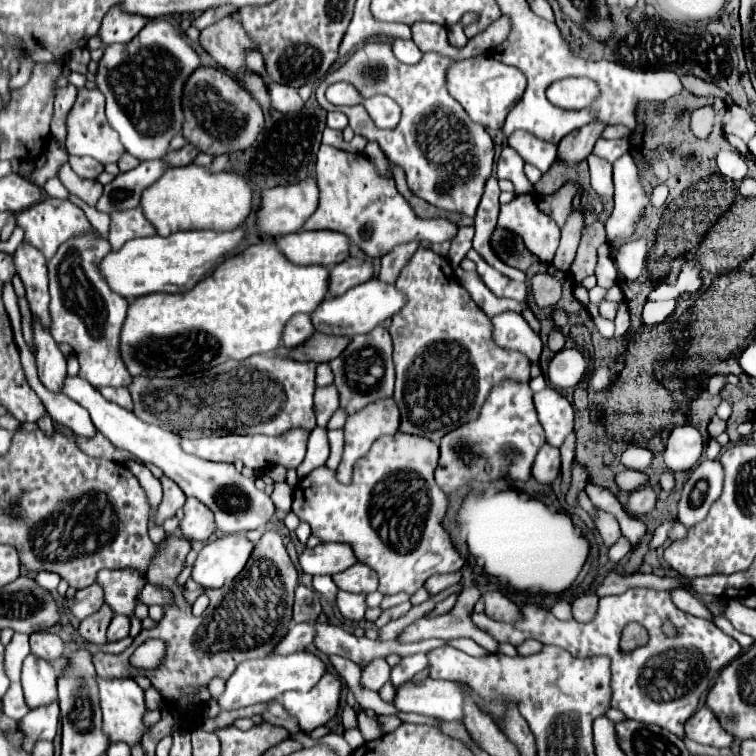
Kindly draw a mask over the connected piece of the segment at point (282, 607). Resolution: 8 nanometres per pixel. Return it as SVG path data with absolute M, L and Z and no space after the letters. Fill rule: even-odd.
M266 531L262 539L256 543L252 557L248 565L242 569L242 573L232 579L222 589L208 591L210 605L206 611L196 617L192 613L190 603L184 597L184 586L178 585L178 575L185 566L186 556L192 549L190 539L178 537L178 535L166 535L160 543L160 553L152 559L152 565L148 567L148 579L154 585L168 587L174 597L176 605L164 609L164 619L150 631L140 631L138 637L134 637L134 643L120 655L106 655L96 653L94 665L96 673L102 679L128 679L136 677L138 669L130 667L128 659L134 653L138 645L142 645L146 639L158 637L166 641L166 659L156 671L140 671L146 675L152 685L158 689L158 693L164 697L168 705L178 705L182 699L190 699L190 707L184 711L184 721L200 721L202 717L196 717L196 711L200 707L200 687L208 687L208 683L214 677L228 679L238 663L246 659L258 659L268 657L276 645L286 637L290 621L292 621L292 603L294 603L294 591L298 587L298 571L294 563L288 557L286 545L282 537L276 531Z

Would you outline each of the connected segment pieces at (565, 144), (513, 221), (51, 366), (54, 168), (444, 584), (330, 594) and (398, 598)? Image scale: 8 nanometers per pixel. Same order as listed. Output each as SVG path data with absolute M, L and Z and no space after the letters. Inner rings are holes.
M592 121L592 123L584 125L584 127L568 133L568 135L560 141L560 145L558 145L558 157L560 157L568 167L584 161L584 159L592 153L596 141L602 137L604 127L606 127L606 125L604 125L602 121Z
M518 195L510 203L500 205L498 227L522 237L524 245L540 262L551 263L554 259L561 232L550 215L538 211L534 195Z
M32 317L32 331L34 331L34 355L38 363L38 375L46 389L58 393L60 381L64 381L66 375L66 359L62 351L58 349L58 343L52 339L50 331Z
M50 137L48 145L46 145L46 165L32 171L32 181L36 185L42 185L46 179L50 177L58 177L58 169L60 165L64 165L68 161L68 155L64 153L62 147L56 147L56 141Z
M456 571L456 573L450 573L450 575L433 575L424 583L424 589L430 593L430 597L442 593L446 588L458 583L461 580L462 575Z
M318 575L318 577L314 577L314 589L316 589L318 593L322 593L330 603L336 601L338 587L334 585L334 581L332 581L330 575Z
M406 593L384 595L384 599L382 599L382 603L380 603L380 609L390 609L390 607L394 607L394 605L400 605L400 603L408 601L408 599L410 599L410 595L406 595Z

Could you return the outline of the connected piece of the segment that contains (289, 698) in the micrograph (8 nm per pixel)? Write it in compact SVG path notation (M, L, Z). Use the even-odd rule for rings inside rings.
M326 673L314 689L308 693L288 691L282 695L282 705L294 715L300 727L310 733L312 729L326 725L338 711L342 693L342 681L334 673Z

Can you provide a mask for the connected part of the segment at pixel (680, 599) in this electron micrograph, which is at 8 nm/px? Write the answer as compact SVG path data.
M676 589L676 591L670 591L672 593L672 599L674 599L674 603L682 609L682 611L686 611L686 613L692 613L692 615L696 615L696 617L702 617L702 619L708 619L708 621L712 621L712 611L704 605L704 603L700 603L696 597L692 597L688 591L684 591L684 589Z

